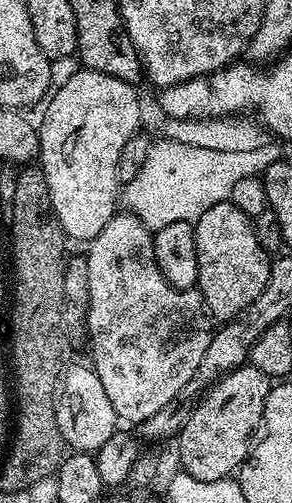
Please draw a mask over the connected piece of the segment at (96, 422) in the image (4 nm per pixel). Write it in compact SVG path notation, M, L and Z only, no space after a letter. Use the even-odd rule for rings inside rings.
M72 365L64 375L64 385L56 409L59 438L63 446L76 453L94 453L114 437L118 429L118 420L114 413L114 405L110 405L110 397L102 381L98 381L98 373L91 366L77 367Z

